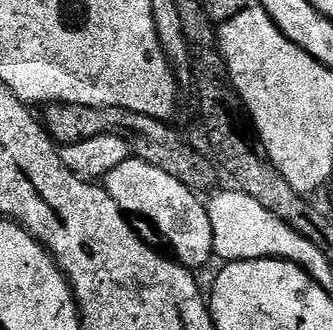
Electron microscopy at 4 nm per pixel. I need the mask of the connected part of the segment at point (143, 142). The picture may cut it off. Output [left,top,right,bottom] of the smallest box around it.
[41,103,216,191]

